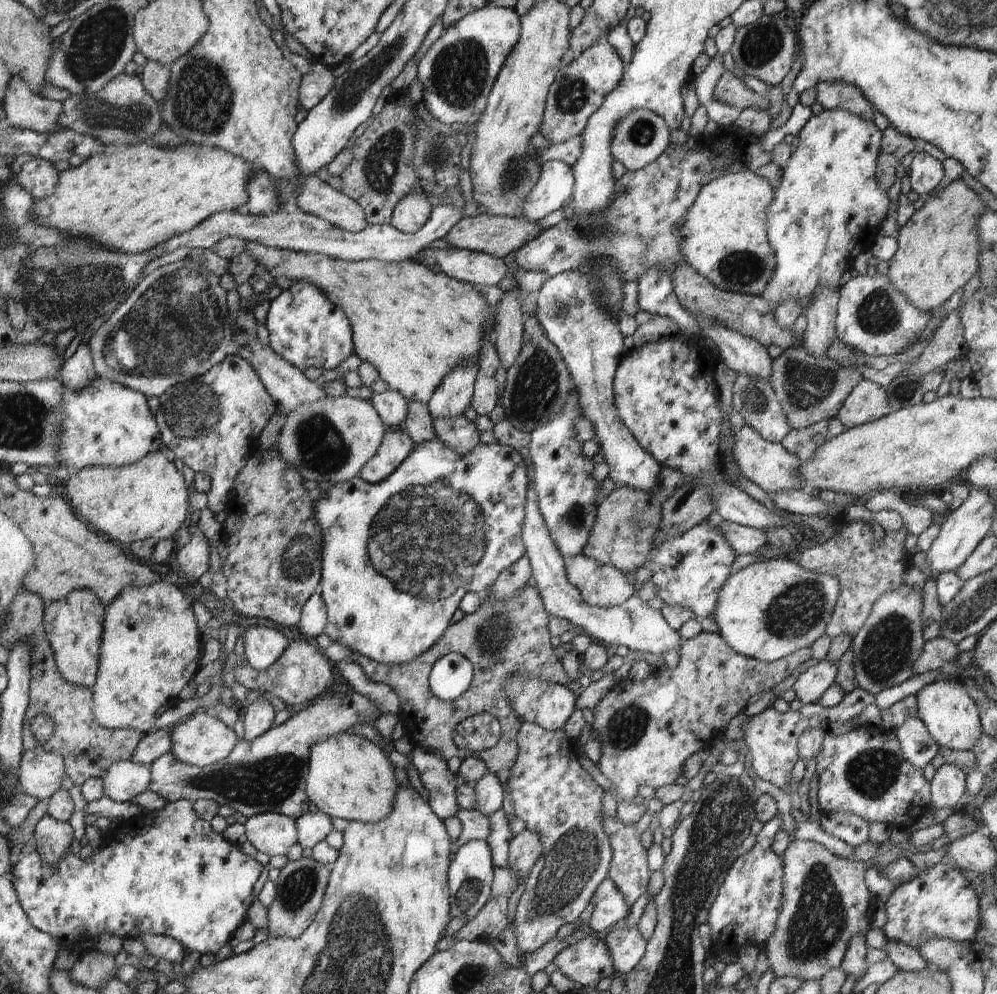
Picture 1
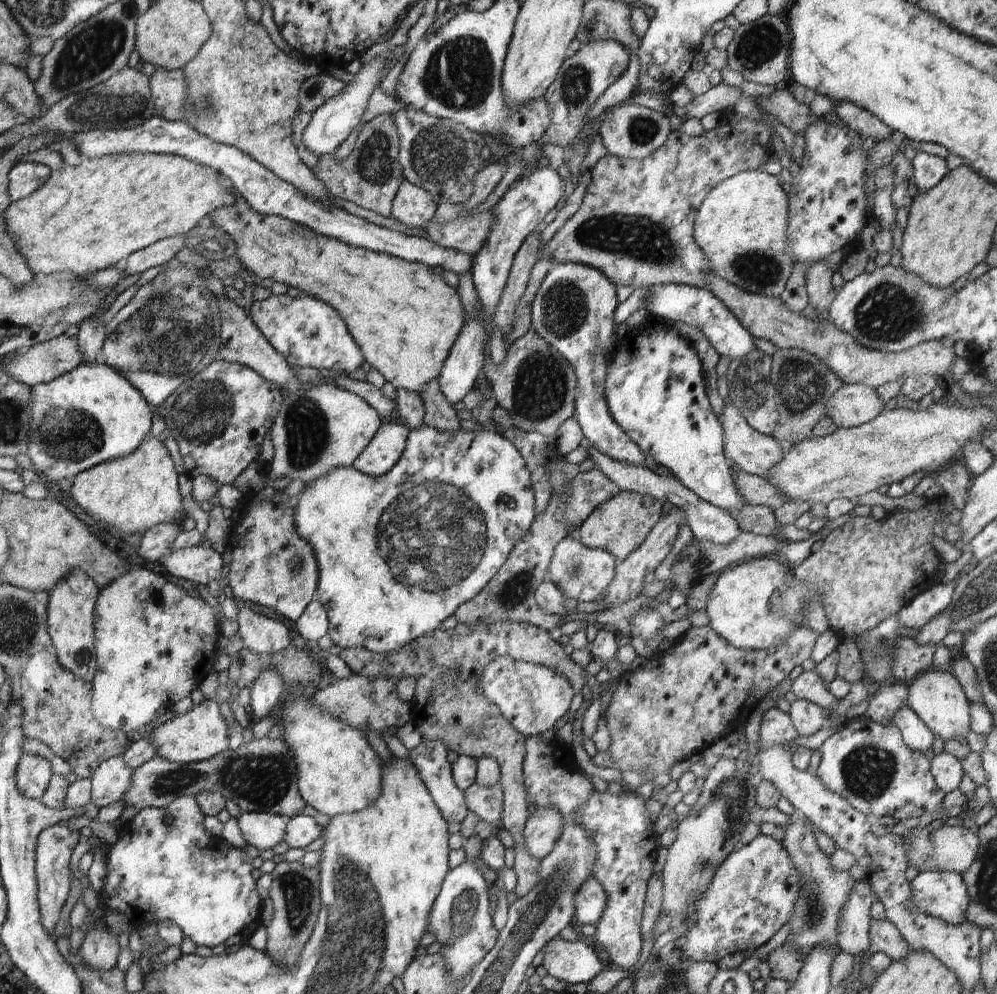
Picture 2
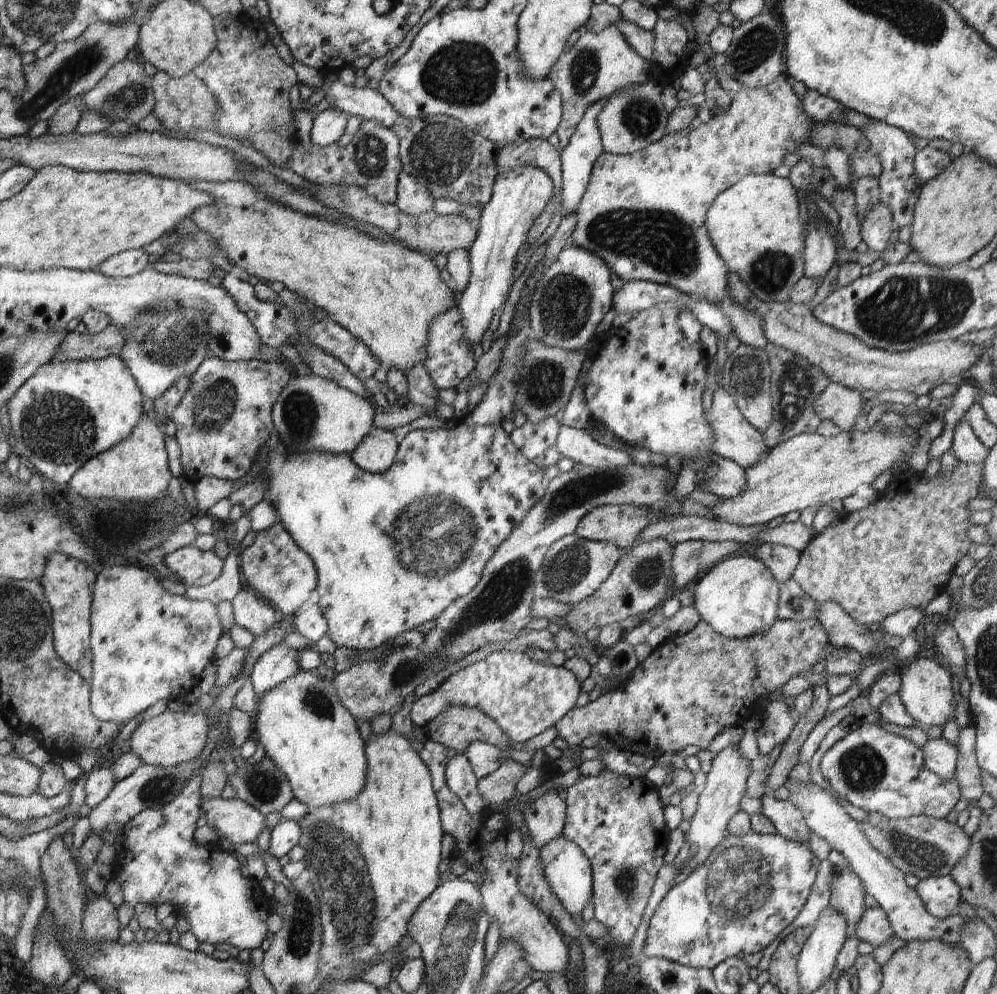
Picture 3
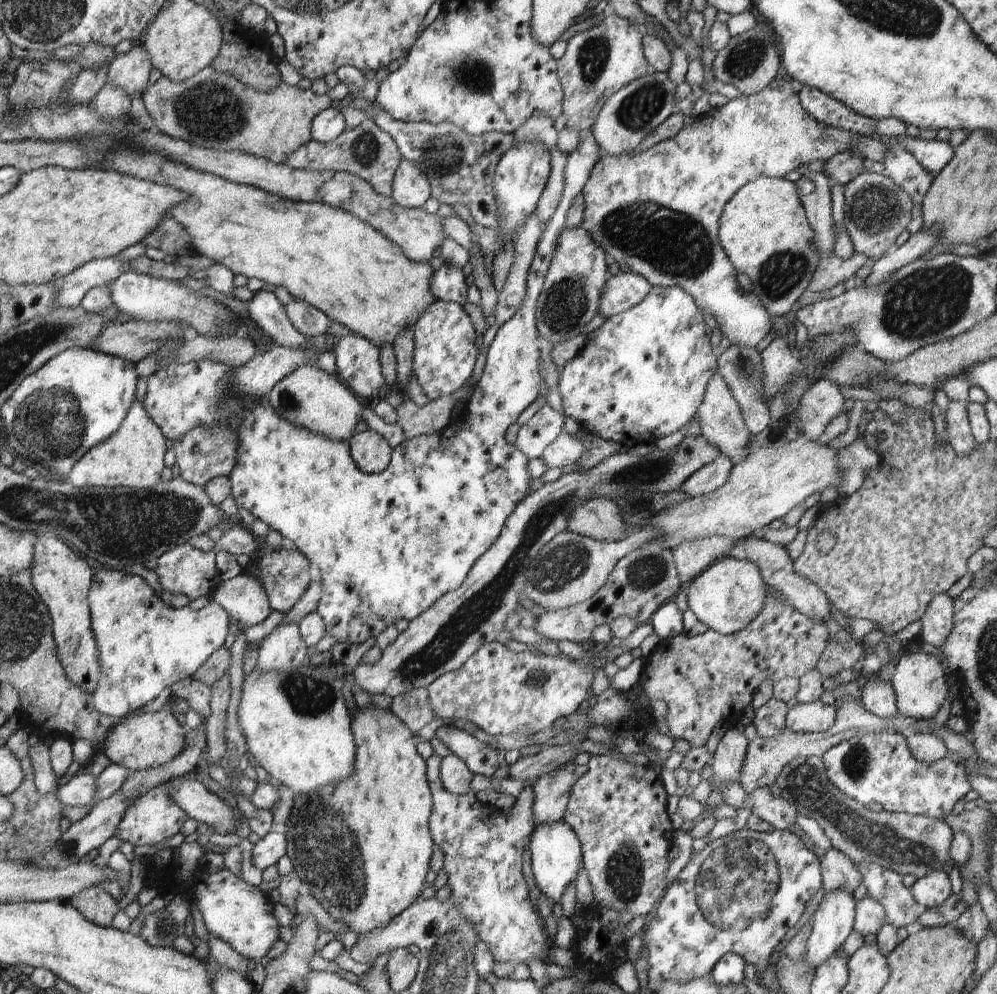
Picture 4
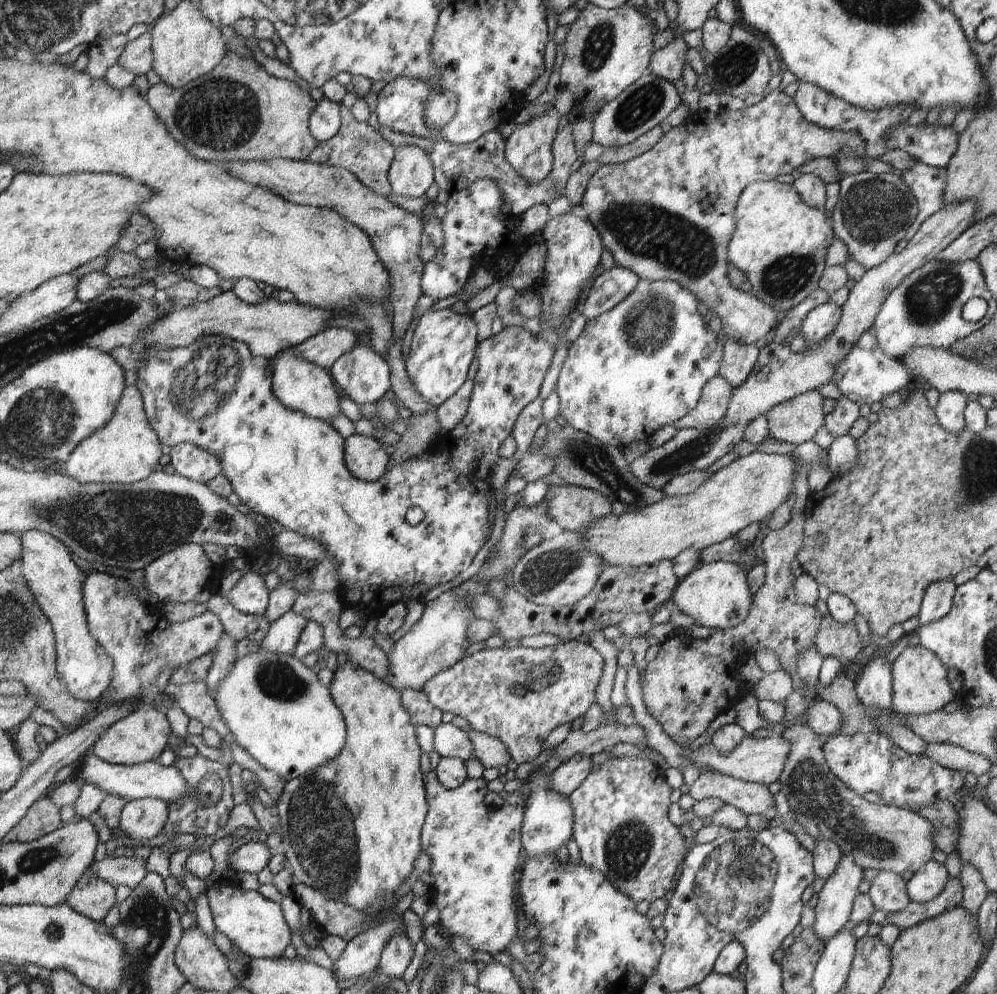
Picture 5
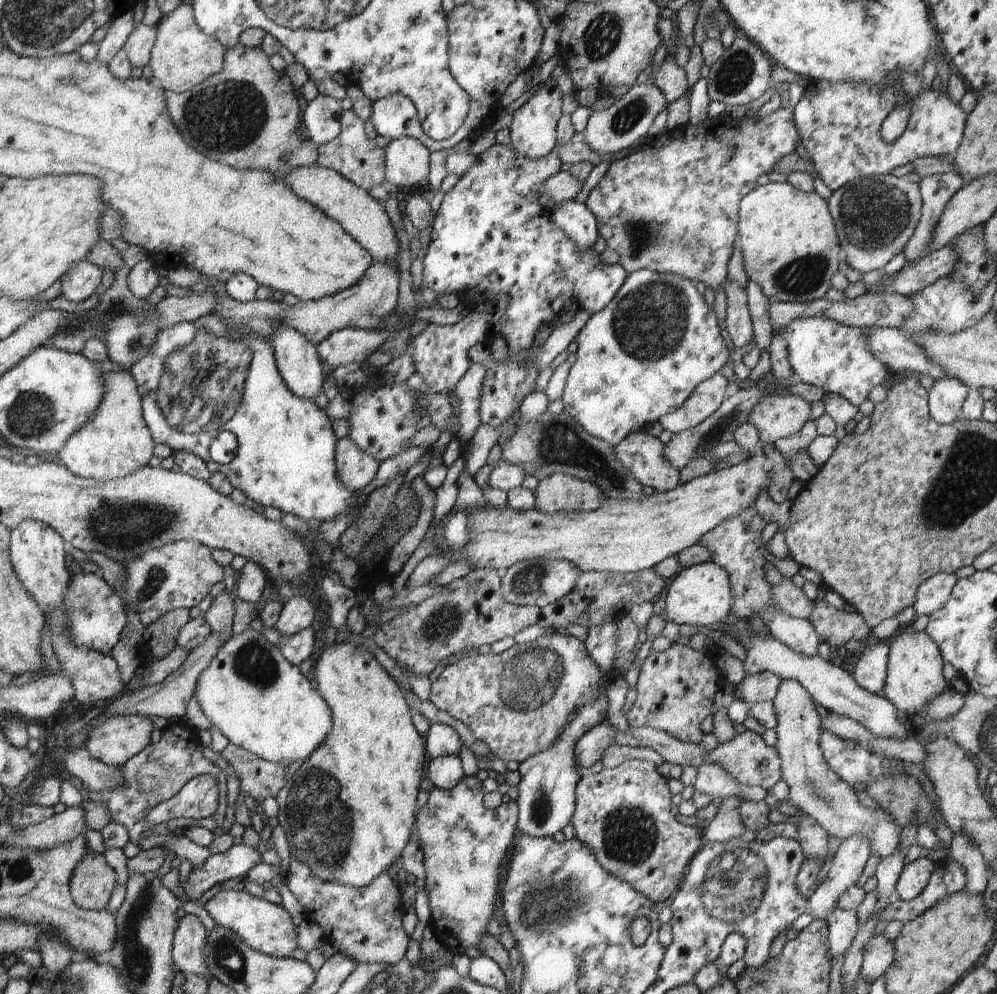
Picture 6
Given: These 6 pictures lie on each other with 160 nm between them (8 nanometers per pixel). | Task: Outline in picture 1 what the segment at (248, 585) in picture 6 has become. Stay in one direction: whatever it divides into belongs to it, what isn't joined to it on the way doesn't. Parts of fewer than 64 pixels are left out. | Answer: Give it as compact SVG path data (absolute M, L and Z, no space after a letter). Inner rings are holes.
M250 625L241 636L246 659L257 671L269 669L290 643L280 630L260 625Z

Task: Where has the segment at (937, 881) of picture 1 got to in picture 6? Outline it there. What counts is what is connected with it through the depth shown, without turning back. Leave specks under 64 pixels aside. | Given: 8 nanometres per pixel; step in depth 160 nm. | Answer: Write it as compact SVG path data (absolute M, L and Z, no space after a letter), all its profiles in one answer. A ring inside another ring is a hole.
M925 856L910 862L905 868L895 885L895 897L901 901L910 901L918 898L922 890L928 886L932 878L932 872L936 872L936 863Z

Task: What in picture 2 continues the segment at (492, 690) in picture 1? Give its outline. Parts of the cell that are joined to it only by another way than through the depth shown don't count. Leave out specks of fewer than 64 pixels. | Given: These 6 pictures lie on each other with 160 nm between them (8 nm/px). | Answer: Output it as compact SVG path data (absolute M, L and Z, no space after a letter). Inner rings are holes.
M498 621L493 625L476 623L474 626L458 623L448 630L436 629L412 639L408 645L389 653L373 653L362 647L342 649L338 656L352 673L370 677L393 676L397 681L404 677L415 678L415 695L410 701L414 724L423 740L442 741L449 750L473 759L491 756L501 770L500 786L503 790L501 826L506 828L515 842L517 884L513 892L517 898L525 897L538 884L540 859L533 857L526 848L523 830L528 820L527 788L523 781L525 740L508 722L501 710L479 690L479 678L484 667L495 658L509 656L517 661L544 665L565 676L575 694L582 692L586 672L564 652L559 641L554 641L545 630L536 625ZM446 672L458 675L446 675Z

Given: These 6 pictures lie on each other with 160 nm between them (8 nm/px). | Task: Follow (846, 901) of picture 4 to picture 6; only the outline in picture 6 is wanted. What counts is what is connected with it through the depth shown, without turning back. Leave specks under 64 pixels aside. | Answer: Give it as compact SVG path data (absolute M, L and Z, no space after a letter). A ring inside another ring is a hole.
M864 836L846 838L836 850L832 858L830 872L822 884L814 890L811 898L807 899L808 911L814 919L826 920L826 914L836 910L836 902L850 886L856 885L868 858L872 855L870 844Z

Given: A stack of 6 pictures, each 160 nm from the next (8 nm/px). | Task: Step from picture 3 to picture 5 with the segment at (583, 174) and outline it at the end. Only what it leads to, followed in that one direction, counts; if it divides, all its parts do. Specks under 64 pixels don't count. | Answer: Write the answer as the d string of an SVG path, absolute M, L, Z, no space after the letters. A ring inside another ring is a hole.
M512 326L504 327L503 330L495 336L491 336L481 342L475 343L474 354L477 357L478 368L473 380L473 391L467 406L466 416L460 424L451 431L441 434L436 440L436 444L430 447L426 452L420 453L402 464L394 465L388 472L382 475L380 480L369 483L361 481L350 474L348 467L344 462L345 440L334 427L326 421L306 416L303 412L288 408L283 405L277 396L274 396L272 383L273 372L270 370L270 364L264 364L261 367L254 364L254 356L247 344L242 341L235 341L232 338L222 335L204 335L195 340L195 346L185 346L167 349L155 349L154 347L145 347L137 356L140 361L140 367L136 371L135 387L140 391L143 407L150 428L158 435L161 444L176 446L180 443L190 443L196 445L202 450L210 451L219 460L222 467L222 474L230 481L233 491L242 501L242 508L246 511L254 511L257 514L266 516L268 520L280 522L288 531L294 531L301 535L308 535L314 540L321 542L327 548L327 555L337 566L337 575L339 576L339 588L344 608L356 608L368 619L378 614L380 616L388 605L401 602L408 605L413 600L424 602L428 597L429 589L440 583L450 582L452 578L464 572L470 566L474 556L488 540L492 531L489 530L488 522L488 502L487 499L493 491L490 483L490 477L493 474L493 465L500 459L498 454L499 446L511 436L516 419L523 411L523 408L534 400L540 394L540 386L546 376L546 370L550 368L552 358L554 358L555 348L540 336L532 335L526 332L522 327ZM420 506L424 511L424 519L417 526L411 526L406 521L406 512L408 508Z

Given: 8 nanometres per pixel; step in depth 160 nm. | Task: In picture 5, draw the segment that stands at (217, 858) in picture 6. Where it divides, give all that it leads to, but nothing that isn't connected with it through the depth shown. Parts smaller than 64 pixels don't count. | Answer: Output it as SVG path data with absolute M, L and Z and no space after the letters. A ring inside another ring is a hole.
M249 842L229 856L229 864L233 869L233 875L238 873L258 874L268 866L272 856L266 843Z

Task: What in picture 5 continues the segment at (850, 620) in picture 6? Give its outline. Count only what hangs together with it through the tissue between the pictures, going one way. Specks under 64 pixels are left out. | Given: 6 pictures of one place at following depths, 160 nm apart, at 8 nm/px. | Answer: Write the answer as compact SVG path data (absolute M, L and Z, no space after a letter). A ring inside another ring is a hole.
M832 615L822 616L814 644L823 656L852 660L863 650L860 634L854 624L840 624Z

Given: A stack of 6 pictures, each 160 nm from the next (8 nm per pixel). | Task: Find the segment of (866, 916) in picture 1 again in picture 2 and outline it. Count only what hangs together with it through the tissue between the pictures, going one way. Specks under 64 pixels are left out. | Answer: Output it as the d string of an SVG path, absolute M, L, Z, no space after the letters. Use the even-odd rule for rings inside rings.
M798 811L788 816L790 820L783 828L782 843L793 860L794 866L798 869L801 891L796 899L792 918L789 920L792 931L786 940L797 944L803 950L805 958L811 948L818 945L828 945L835 956L840 950L837 946L838 915L856 881L852 879L848 871L834 872L832 870L829 862L830 856L825 856L818 850L812 829L804 823Z

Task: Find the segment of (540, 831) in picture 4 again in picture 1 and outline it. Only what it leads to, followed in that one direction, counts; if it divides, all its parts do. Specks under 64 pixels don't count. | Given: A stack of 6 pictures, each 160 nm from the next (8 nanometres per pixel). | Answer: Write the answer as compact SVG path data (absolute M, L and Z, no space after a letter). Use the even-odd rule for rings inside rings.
M608 878L598 885L592 901L594 901L594 910L589 926L598 935L604 935L613 926L622 926L629 915L630 907L624 902L623 894Z

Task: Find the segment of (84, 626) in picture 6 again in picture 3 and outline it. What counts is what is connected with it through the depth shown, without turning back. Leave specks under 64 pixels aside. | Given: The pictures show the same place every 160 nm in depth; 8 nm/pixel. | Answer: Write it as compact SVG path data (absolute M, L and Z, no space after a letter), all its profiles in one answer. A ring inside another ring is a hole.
M112 566L97 573L90 618L93 654L90 708L101 721L123 726L162 700L184 698L199 685L202 670L216 659L214 648L224 633L218 607L210 601L190 600L168 593L156 576L138 566Z

